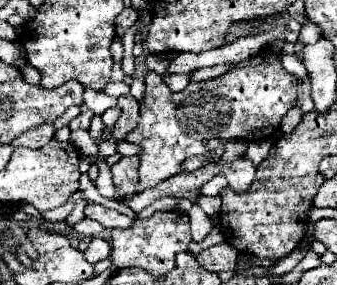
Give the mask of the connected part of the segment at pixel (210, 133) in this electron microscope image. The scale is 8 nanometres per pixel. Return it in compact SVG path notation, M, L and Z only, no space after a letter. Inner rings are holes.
M265 49L263 53L237 63L235 67L231 67L227 73L209 79L205 83L191 83L187 85L183 91L173 93L167 91L167 85L163 83L161 75L157 75L155 71L149 71L145 75L145 99L139 103L141 107L141 119L139 125L127 135L127 141L141 145L141 165L139 165L139 183L137 183L137 191L155 187L157 183L169 179L171 175L177 175L181 169L181 163L187 157L193 155L207 155L211 161L217 161L223 153L223 145L225 141L231 139L245 139L245 141L259 141L259 139L267 139L271 135L277 133L279 123L283 119L283 115L297 103L297 77L287 73L281 65L281 55Z

